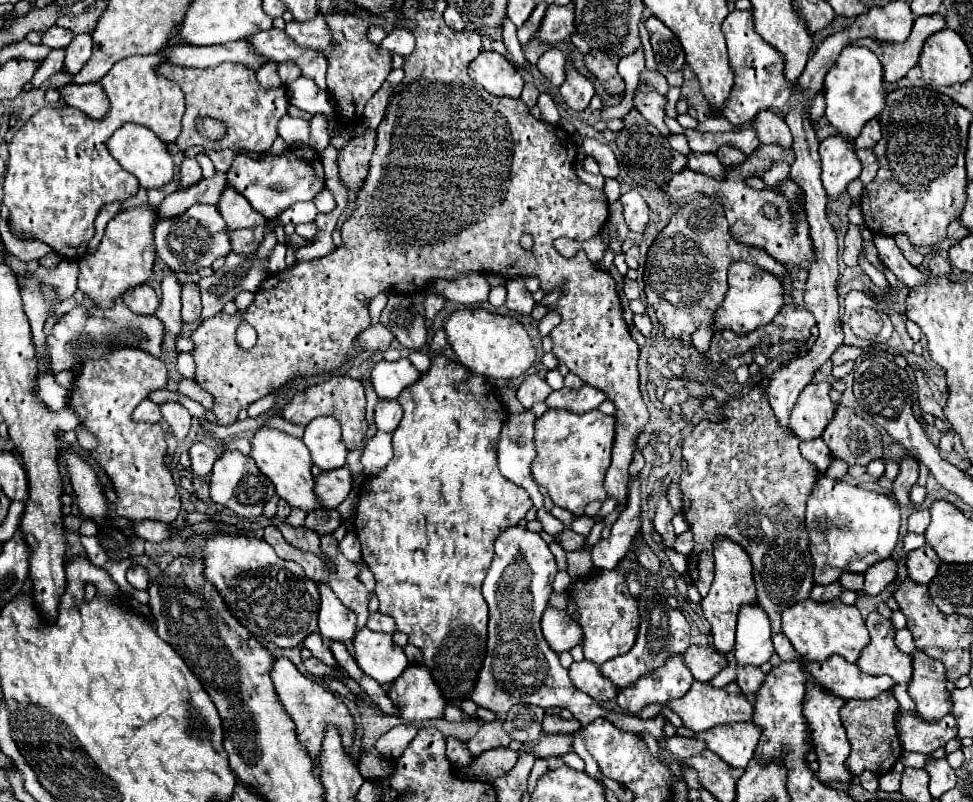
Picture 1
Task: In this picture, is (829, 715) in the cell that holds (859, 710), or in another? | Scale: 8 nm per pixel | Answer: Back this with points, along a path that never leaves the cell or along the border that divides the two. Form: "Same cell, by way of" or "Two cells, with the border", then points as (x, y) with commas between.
Two cells, with the border (846, 700), (845, 705), (841, 707), (840, 718), (851, 746), (851, 752), (845, 761), (845, 765), (852, 775)

